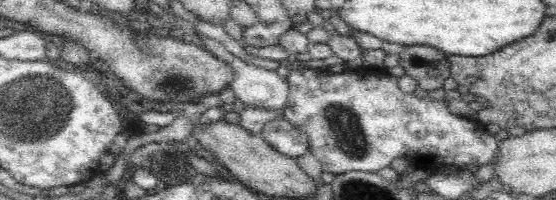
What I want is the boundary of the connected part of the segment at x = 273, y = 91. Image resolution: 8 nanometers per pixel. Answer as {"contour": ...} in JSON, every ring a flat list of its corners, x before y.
{"contour":[[227,49,224,50,224,54,220,52,218,58,226,60,230,67,232,67,232,82,230,82,229,87,245,106,275,108,276,110,283,109,286,106,290,86,288,85,287,78,280,75,276,69,267,69,254,65,254,63,247,63,240,59,240,57,232,56]]}

